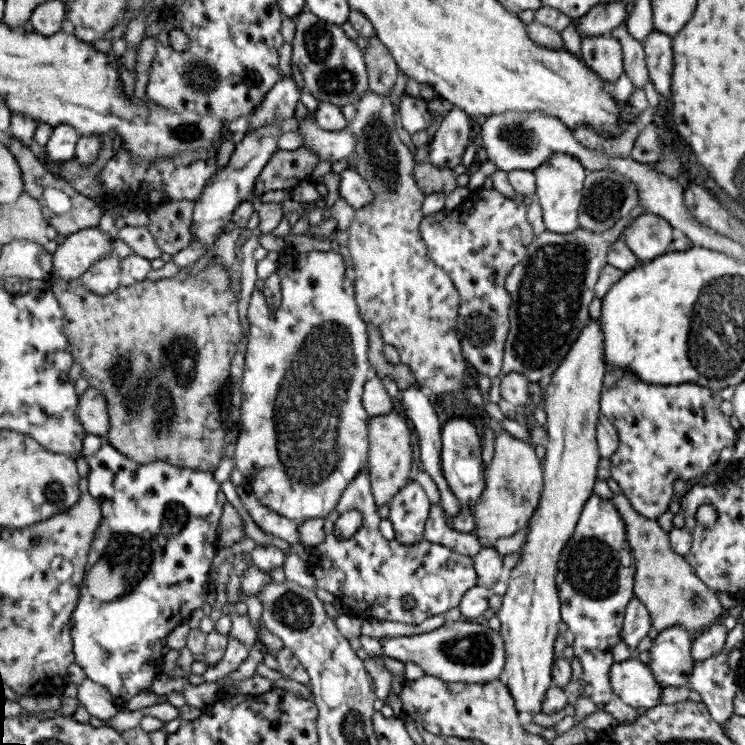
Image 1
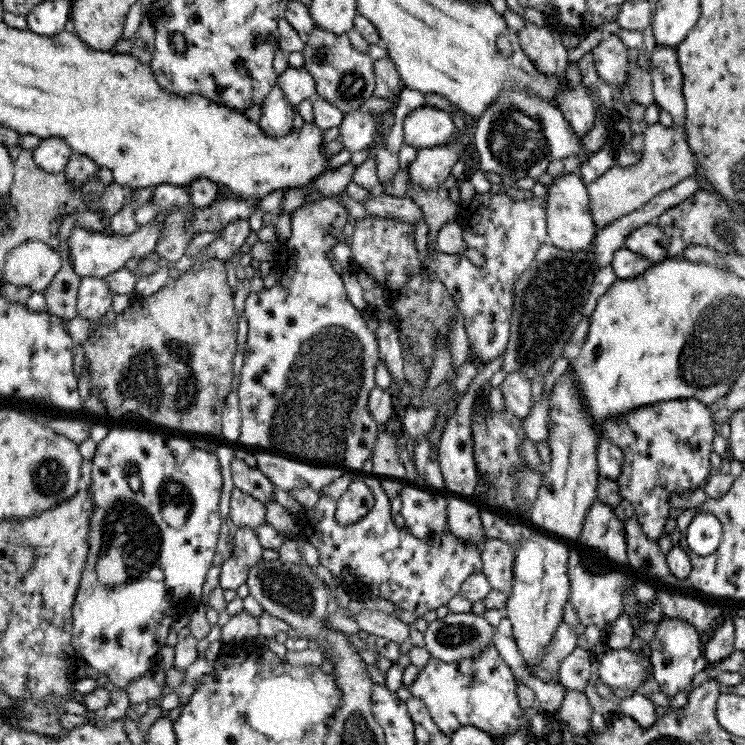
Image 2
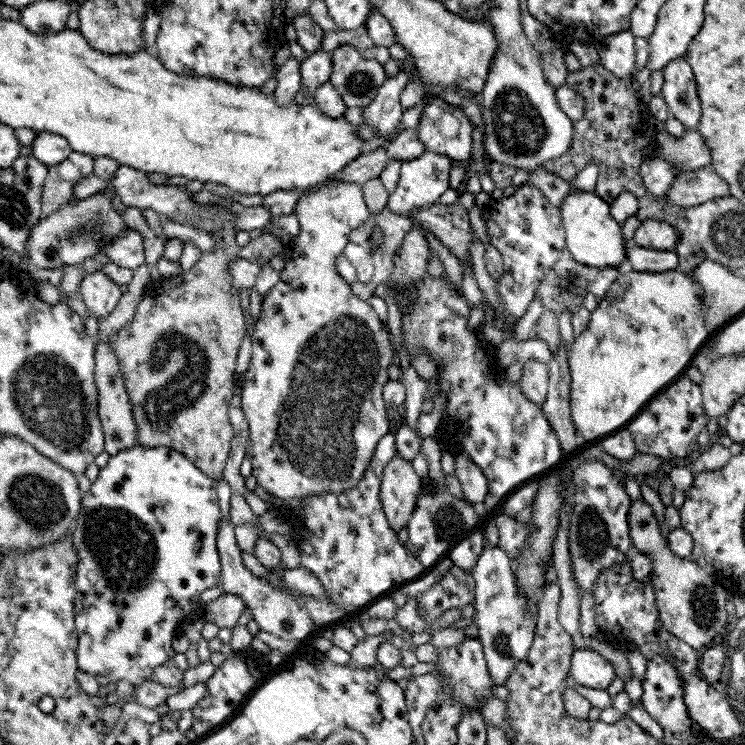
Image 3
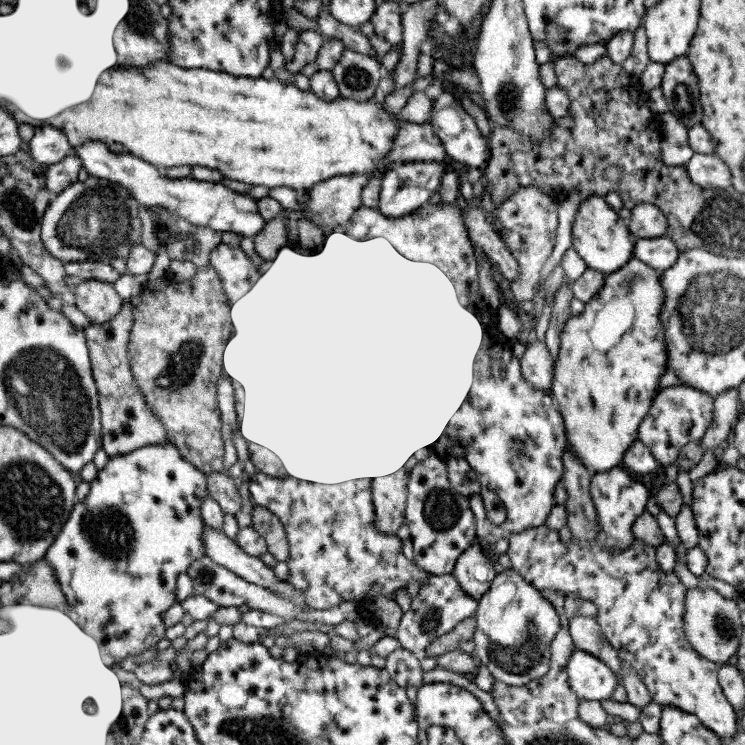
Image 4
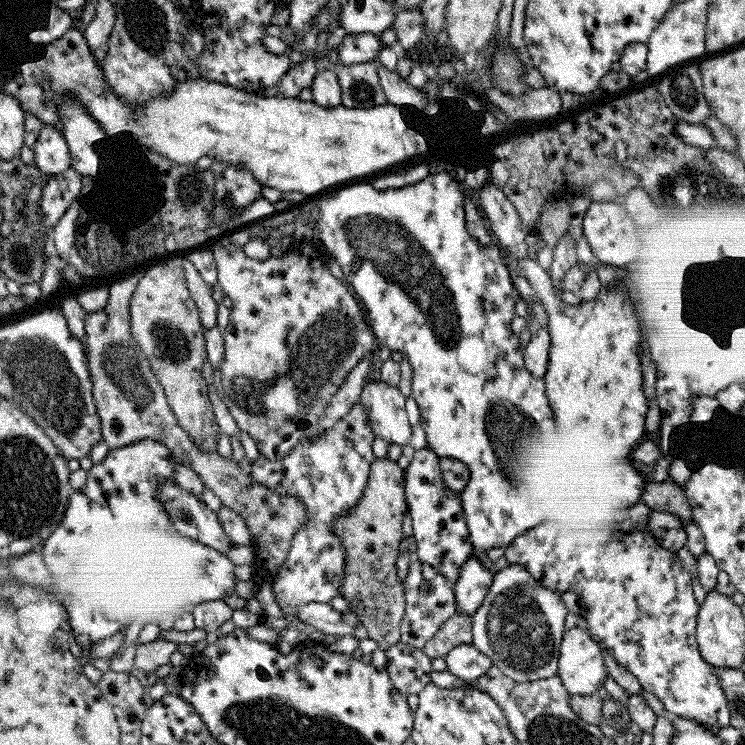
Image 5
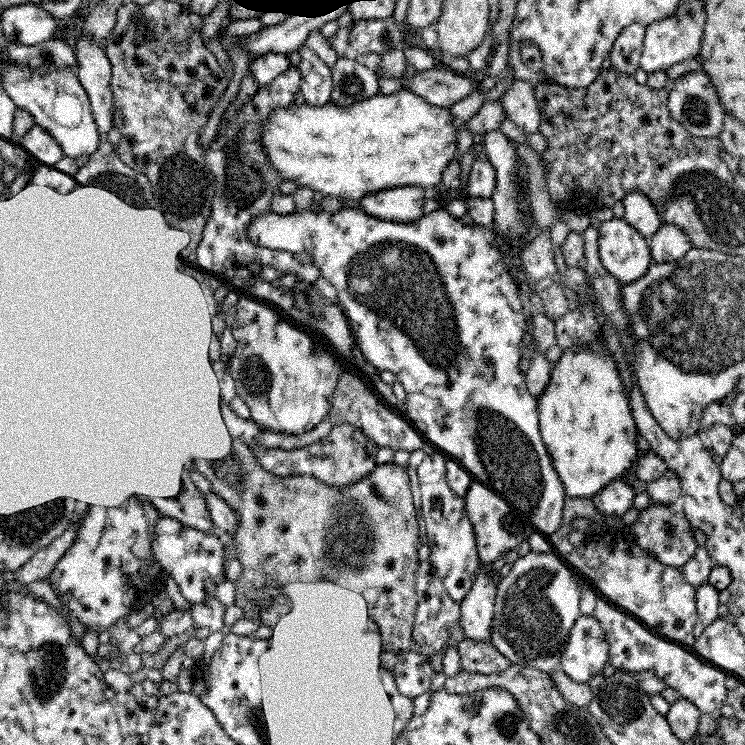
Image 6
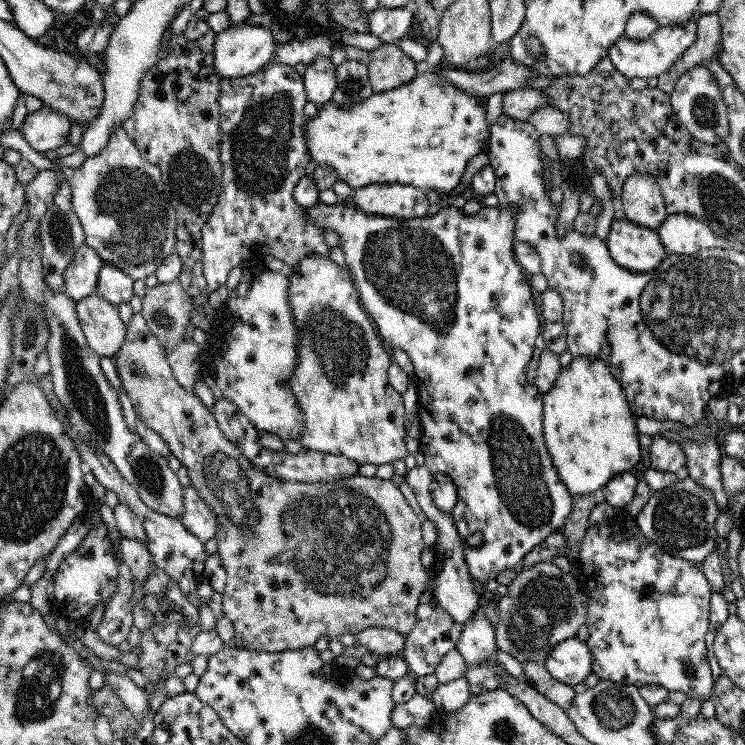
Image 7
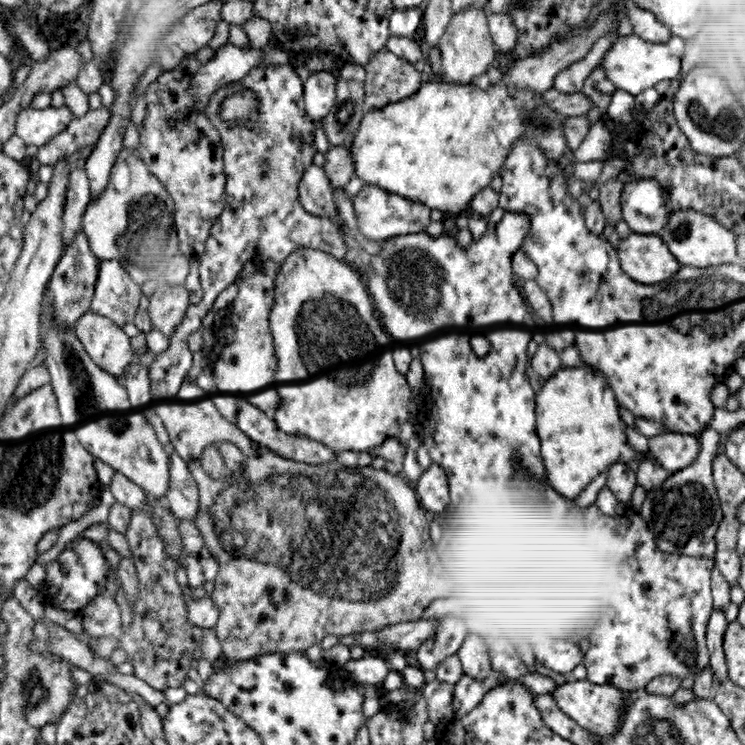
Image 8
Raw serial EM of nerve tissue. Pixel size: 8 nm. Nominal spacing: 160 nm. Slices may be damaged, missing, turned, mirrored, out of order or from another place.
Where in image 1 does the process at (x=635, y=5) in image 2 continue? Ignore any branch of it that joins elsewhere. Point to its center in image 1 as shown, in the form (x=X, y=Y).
(x=602, y=19)

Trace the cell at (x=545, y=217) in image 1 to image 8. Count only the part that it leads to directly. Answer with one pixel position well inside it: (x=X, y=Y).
(x=644, y=257)

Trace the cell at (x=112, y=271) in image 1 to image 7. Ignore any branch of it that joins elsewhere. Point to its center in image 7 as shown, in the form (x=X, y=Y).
(x=104, y=331)

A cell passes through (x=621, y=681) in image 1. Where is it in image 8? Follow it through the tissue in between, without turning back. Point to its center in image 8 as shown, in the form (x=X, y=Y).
(x=564, y=658)

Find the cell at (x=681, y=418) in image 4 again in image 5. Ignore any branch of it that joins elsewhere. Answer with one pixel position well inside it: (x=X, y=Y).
(x=705, y=412)

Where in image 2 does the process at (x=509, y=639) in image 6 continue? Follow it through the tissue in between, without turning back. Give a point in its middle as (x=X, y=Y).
(x=496, y=558)

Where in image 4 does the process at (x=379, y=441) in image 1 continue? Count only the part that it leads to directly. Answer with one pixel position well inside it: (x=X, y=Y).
(x=389, y=483)

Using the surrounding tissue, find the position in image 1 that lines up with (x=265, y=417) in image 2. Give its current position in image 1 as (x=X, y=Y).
(x=269, y=403)

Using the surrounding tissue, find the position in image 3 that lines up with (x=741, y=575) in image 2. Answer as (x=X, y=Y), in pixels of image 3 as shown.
(x=738, y=546)

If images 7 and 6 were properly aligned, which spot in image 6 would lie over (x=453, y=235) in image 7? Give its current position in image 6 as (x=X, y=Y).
(x=446, y=244)

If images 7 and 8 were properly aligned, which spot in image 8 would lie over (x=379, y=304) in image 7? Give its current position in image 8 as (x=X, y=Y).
(x=382, y=320)

